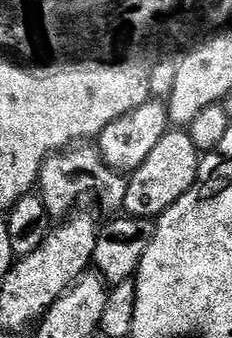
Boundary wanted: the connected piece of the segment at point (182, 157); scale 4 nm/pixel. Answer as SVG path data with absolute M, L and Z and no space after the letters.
M169 129L168 134L162 136L162 140L158 140L158 144L151 149L150 156L146 156L142 166L127 175L128 187L123 213L130 218L159 219L174 203L182 200L186 192L190 192L198 176L201 157L201 151L194 148L194 140L190 140L187 129Z

